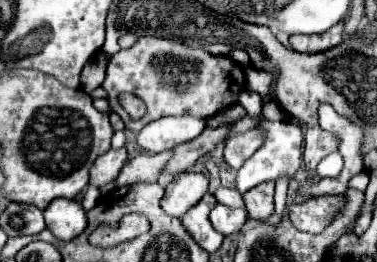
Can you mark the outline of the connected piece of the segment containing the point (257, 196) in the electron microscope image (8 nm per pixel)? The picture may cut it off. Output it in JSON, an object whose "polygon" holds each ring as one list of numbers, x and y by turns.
{"polygon":[[274,182,254,186,244,194,248,216,254,220,266,220,274,212]]}

